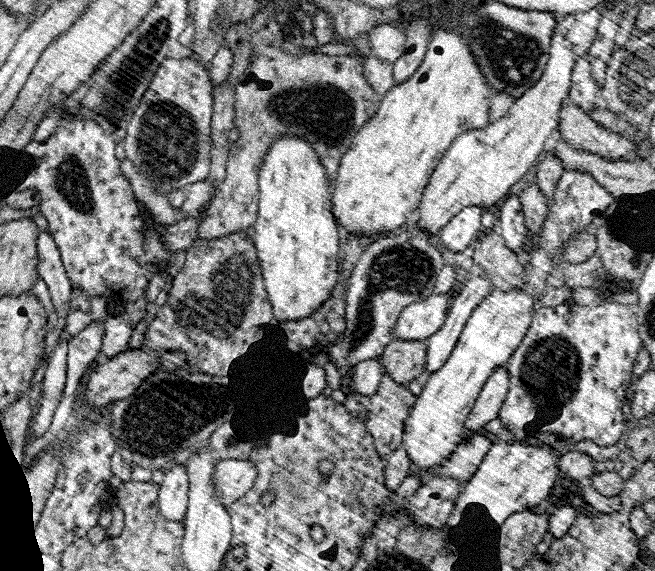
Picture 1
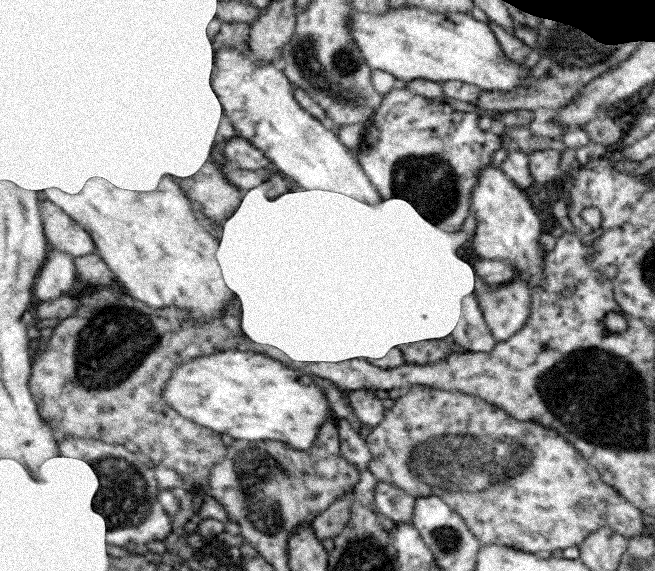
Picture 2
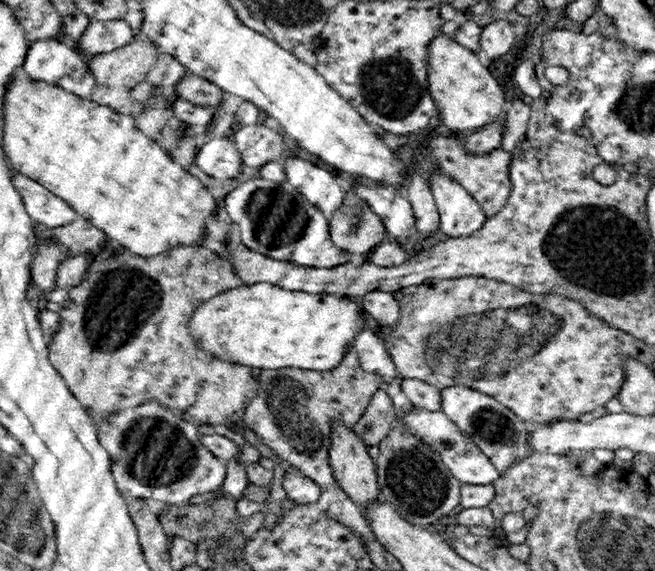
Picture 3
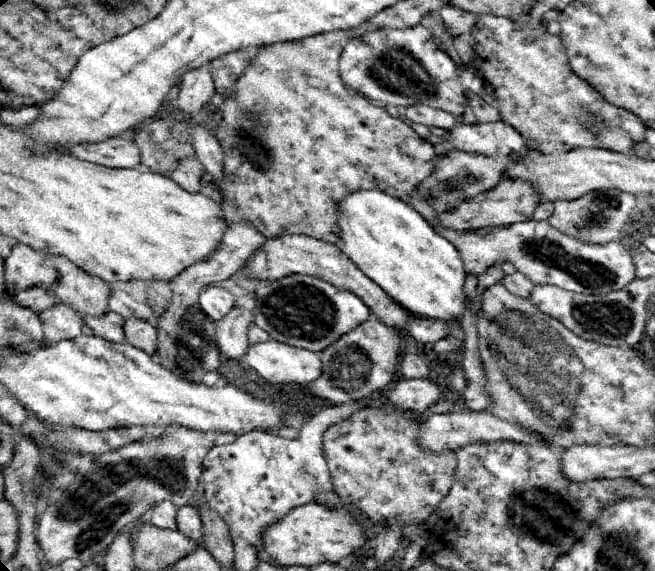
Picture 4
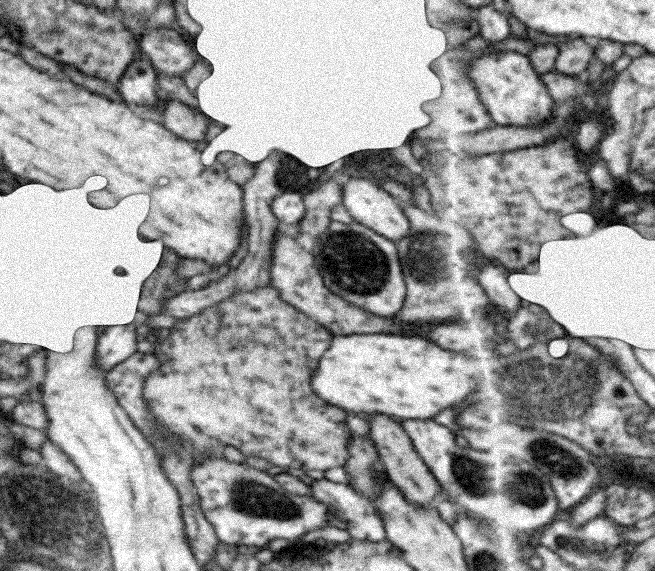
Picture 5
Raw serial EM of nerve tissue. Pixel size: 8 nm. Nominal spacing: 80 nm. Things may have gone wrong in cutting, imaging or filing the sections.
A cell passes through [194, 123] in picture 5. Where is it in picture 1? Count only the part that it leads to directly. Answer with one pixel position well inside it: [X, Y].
[578, 130]

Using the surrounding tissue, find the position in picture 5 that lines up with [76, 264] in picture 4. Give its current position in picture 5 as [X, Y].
[168, 130]

